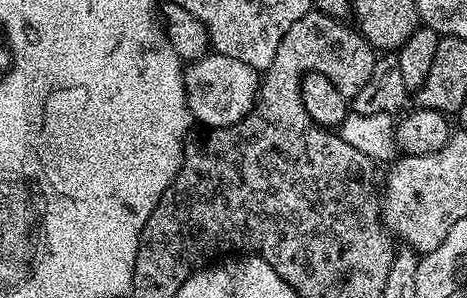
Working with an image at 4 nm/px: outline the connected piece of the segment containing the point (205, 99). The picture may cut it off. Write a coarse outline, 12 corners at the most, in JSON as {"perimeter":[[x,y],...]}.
{"perimeter":[[209,53],[184,68],[186,101],[205,128],[253,114],[261,72]]}

